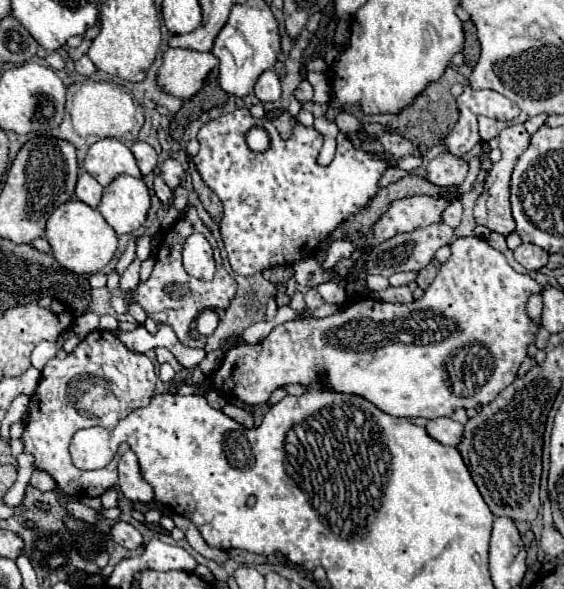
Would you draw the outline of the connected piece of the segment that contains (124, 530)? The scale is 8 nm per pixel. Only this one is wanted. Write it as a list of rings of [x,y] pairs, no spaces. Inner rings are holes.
[[[117,520],[109,534],[111,534],[113,542],[117,542],[117,544],[129,548],[129,550],[135,550],[135,548],[139,548],[143,544],[143,538],[141,538],[139,530],[135,530],[131,524],[127,524],[123,520]]]

